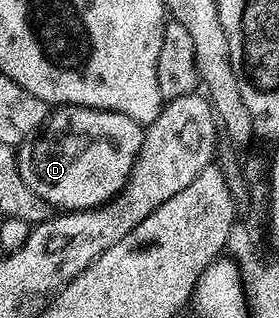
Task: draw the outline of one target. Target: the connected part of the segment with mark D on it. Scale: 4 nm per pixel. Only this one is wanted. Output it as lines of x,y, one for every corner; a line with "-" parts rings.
60,105
49,114
37,143
19,148
16,164
22,181
53,209
64,213
87,211
103,207
128,184
144,133
141,124
122,113

